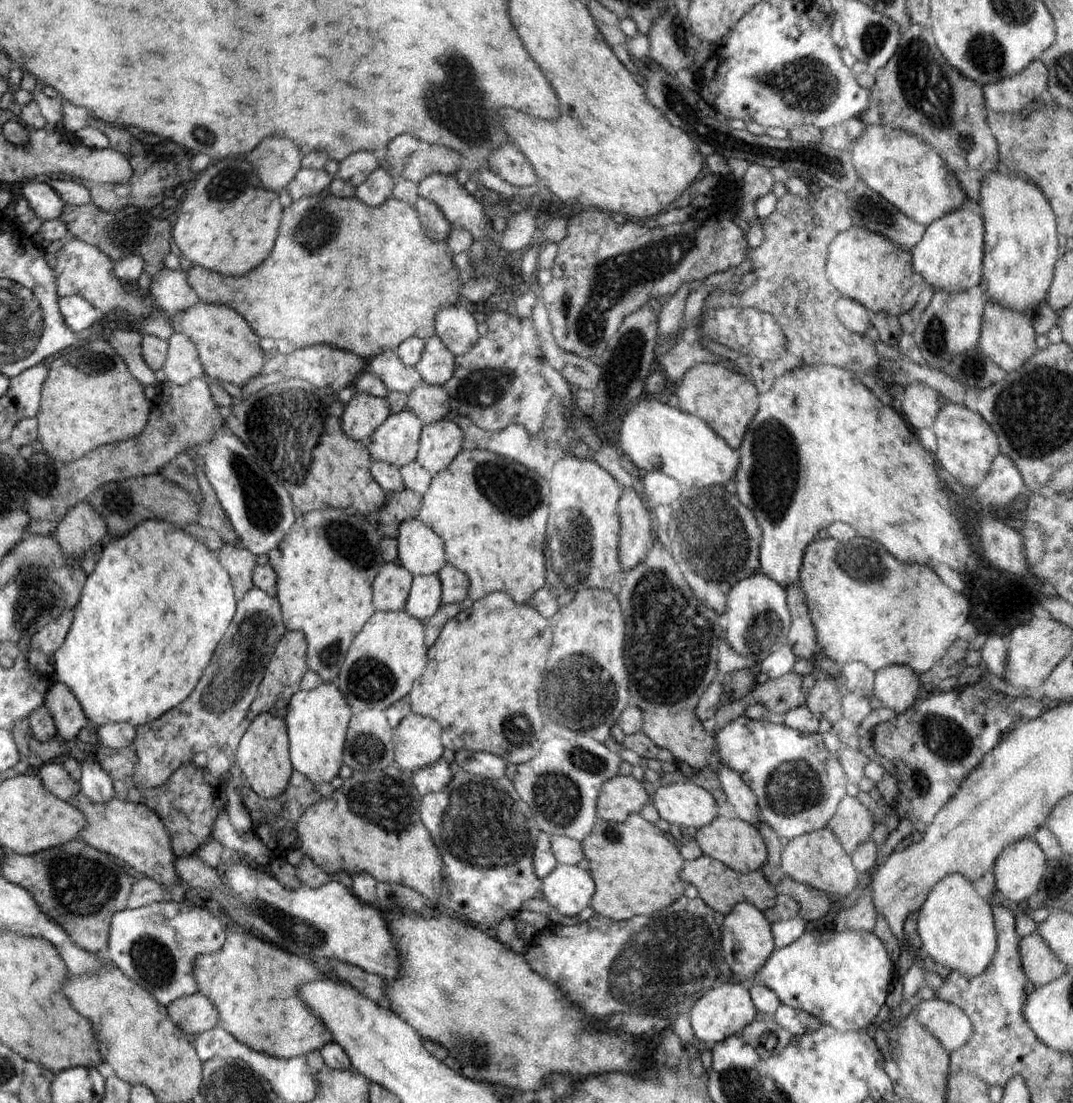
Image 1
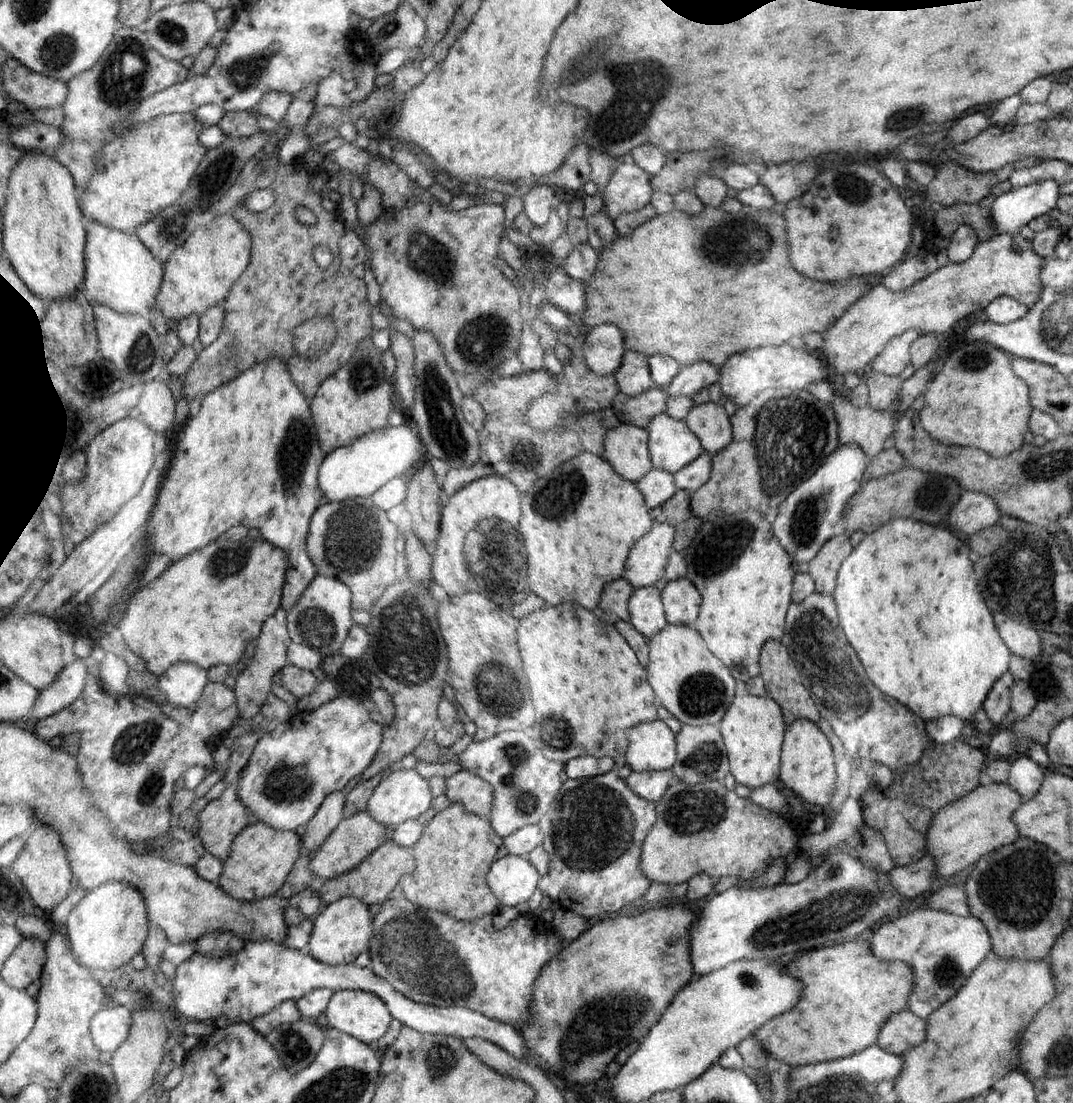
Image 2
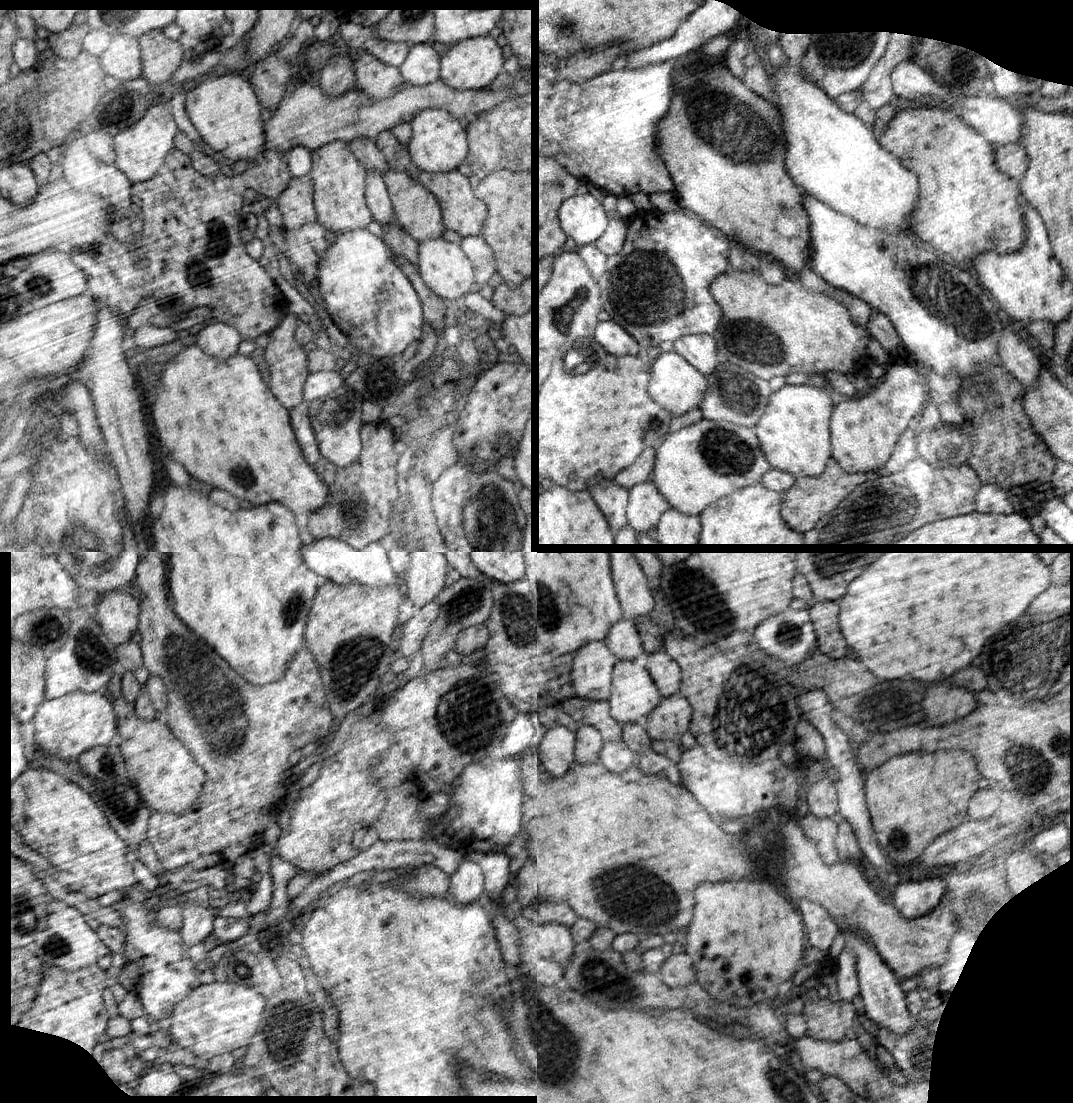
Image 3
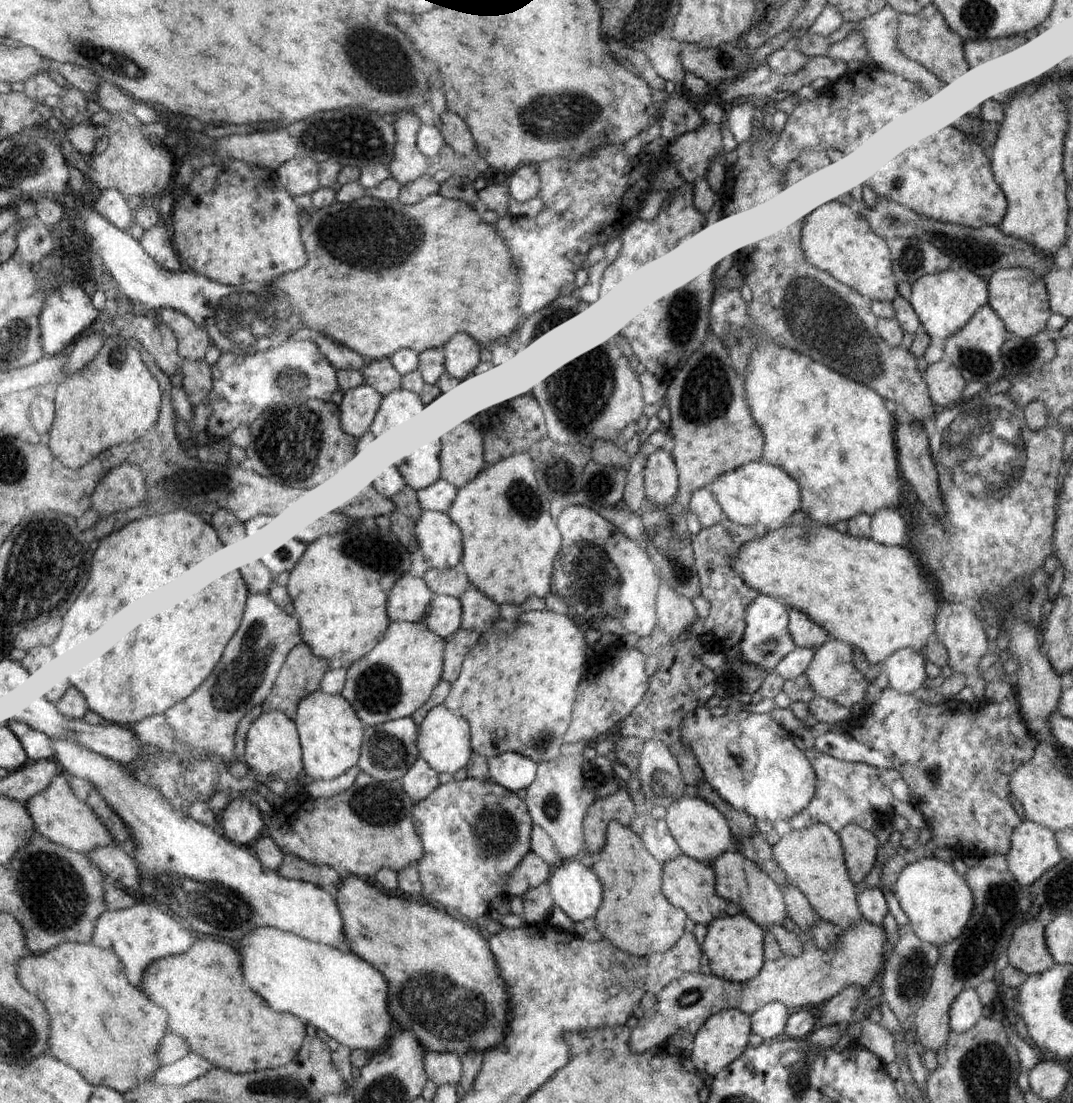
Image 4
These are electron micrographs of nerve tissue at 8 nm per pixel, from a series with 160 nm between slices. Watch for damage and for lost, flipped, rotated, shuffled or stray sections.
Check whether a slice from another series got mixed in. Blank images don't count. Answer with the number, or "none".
none

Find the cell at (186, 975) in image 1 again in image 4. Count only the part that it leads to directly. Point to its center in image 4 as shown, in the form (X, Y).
(141, 934)

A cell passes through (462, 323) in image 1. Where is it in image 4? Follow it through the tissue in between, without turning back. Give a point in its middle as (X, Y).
(461, 356)

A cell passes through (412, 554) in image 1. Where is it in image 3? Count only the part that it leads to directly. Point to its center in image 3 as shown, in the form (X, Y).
(634, 597)

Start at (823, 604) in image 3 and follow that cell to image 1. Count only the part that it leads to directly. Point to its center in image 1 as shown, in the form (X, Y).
(240, 563)

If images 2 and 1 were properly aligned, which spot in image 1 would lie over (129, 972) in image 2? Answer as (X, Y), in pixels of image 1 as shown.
(929, 962)

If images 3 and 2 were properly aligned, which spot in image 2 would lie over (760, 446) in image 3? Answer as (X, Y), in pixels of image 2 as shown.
(726, 710)

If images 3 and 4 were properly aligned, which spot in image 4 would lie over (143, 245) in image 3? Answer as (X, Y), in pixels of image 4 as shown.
(1003, 761)

